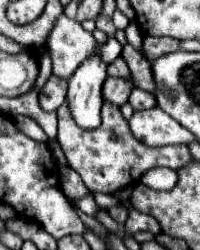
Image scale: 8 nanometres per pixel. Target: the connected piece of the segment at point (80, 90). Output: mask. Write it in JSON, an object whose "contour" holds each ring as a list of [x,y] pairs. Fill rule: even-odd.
{"contour":[[[98,55],[84,61],[68,81],[68,107],[72,119],[82,129],[100,127],[102,109],[102,83],[106,79],[106,65]]]}

